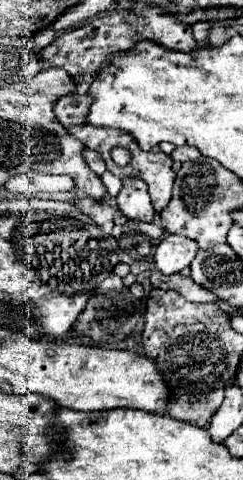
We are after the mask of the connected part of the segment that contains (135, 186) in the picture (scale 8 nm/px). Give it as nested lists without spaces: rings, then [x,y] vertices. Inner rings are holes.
[[[137,176],[123,178],[123,188],[117,194],[117,206],[131,220],[153,222],[155,210],[151,206],[147,184]]]

